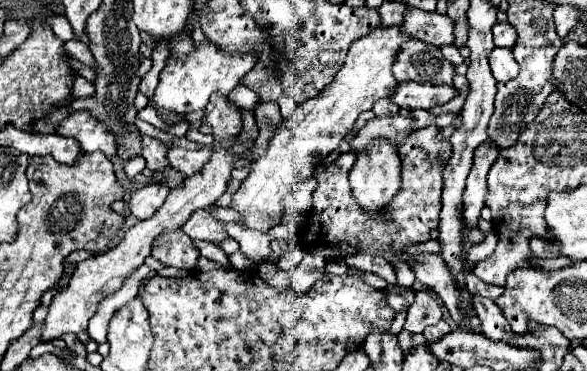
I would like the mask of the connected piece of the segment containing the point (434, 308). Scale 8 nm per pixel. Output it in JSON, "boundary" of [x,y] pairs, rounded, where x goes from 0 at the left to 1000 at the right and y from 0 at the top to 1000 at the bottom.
{"boundary":[[[712,784],[709,811],[698,822],[688,887],[698,898],[719,898],[729,876],[743,876],[753,860],[753,833],[743,801],[729,784]]]}

